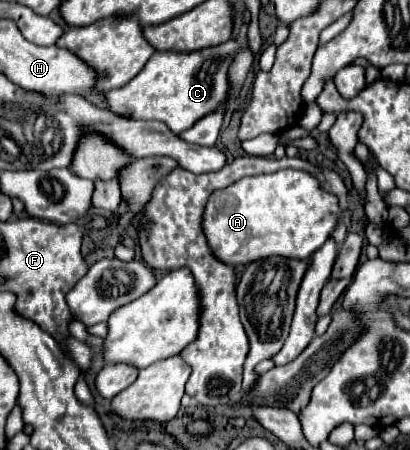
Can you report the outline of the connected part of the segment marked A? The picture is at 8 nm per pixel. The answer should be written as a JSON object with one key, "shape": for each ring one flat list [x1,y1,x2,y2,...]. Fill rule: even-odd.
{"shape":[[277,170,271,174,257,174,241,178,239,182,231,184,229,188,217,190,211,194,205,216,203,228,209,240,213,254,227,264,249,264,253,260,261,260,267,256,285,256,285,258,301,258,307,260,315,250,319,250,325,240,335,230,337,222,341,220,341,206,339,198,321,188,321,182,305,172,305,170]]}

